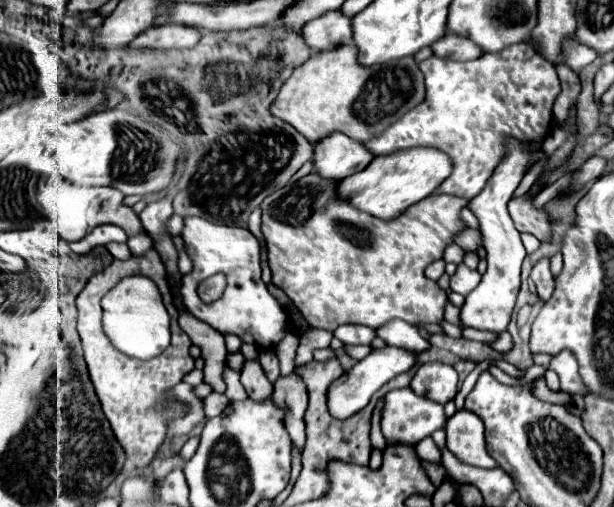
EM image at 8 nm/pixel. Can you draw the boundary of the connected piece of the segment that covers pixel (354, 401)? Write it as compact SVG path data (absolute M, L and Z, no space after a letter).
M386 346L382 350L372 350L364 360L360 360L354 368L346 370L340 378L336 378L330 384L330 390L328 390L328 410L330 410L330 414L338 420L350 418L352 414L360 412L368 404L370 396L382 384L386 384L390 378L394 378L402 372L408 372L412 366L414 366L414 352L410 352L410 350L402 350L402 348L394 348L394 346Z

